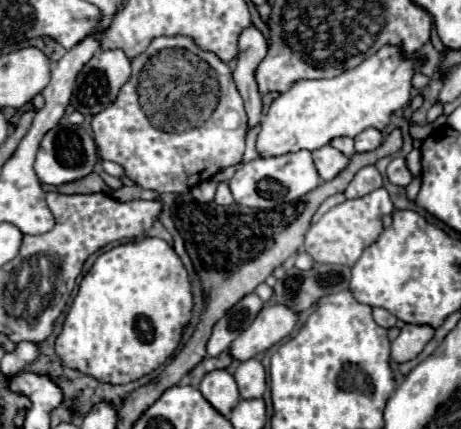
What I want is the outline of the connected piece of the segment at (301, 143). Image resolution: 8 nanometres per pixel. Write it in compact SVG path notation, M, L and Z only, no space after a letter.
M385 46L377 54L373 54L365 62L361 62L357 68L345 70L343 74L339 74L335 78L295 82L287 92L279 94L271 102L267 114L261 120L261 130L259 130L259 136L257 136L259 156L261 158L273 158L273 156L299 152L299 150L313 152L317 148L331 144L331 140L335 140L335 138L341 138L341 136L355 138L359 132L363 132L365 128L371 128L371 126L377 128L377 130L383 130L389 124L389 116L395 110L409 104L409 100L411 100L411 76L415 74L417 64L419 62L411 62L407 58L401 58L399 48Z

